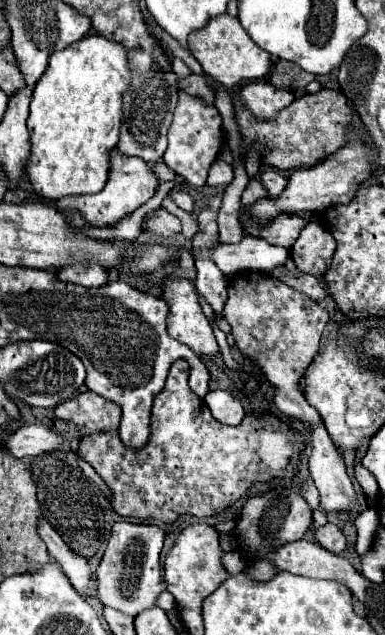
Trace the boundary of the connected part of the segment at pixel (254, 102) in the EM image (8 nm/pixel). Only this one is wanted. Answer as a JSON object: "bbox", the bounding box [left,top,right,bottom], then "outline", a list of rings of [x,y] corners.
{"bbox":[241,83,295,121],"outline":[[[247,83],[241,89],[241,99],[257,121],[273,121],[281,109],[293,103],[295,95],[285,89],[275,89],[269,83]]]}

